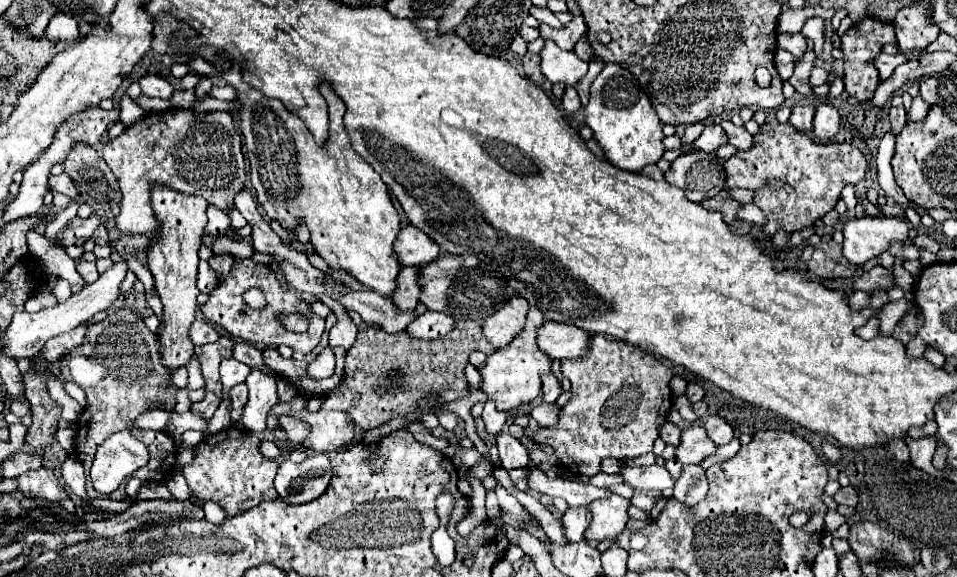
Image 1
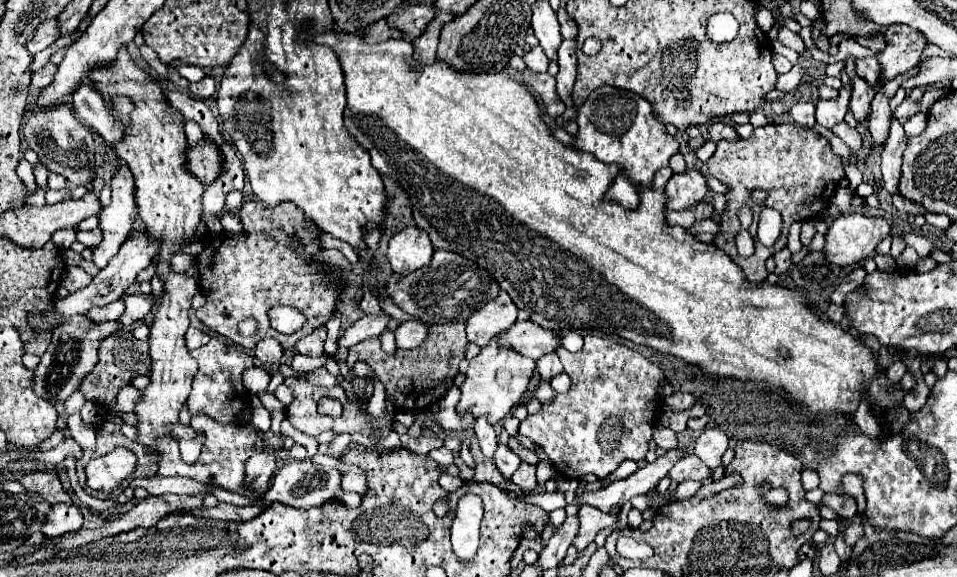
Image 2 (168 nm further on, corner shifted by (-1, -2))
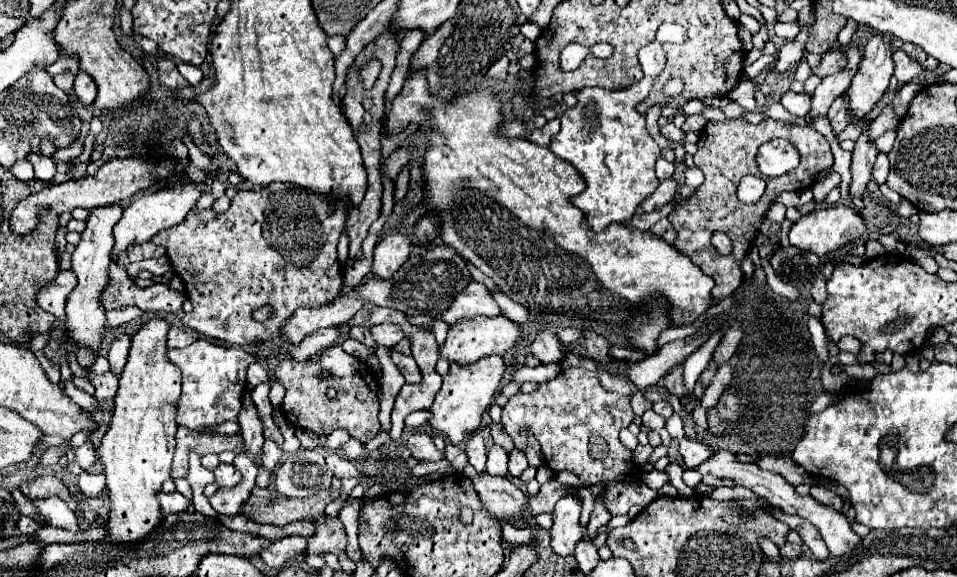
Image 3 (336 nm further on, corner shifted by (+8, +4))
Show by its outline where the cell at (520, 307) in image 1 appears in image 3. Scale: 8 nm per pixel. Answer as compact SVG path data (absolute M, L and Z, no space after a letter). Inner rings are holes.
M472 281L462 293L458 293L450 309L442 315L442 321L446 321L448 325L454 325L462 319L472 319L480 315L496 317L500 315L500 307L484 283Z

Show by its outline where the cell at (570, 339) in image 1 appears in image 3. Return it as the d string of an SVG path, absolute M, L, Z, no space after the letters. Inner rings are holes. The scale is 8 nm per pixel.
M504 315L476 317L472 321L460 321L460 323L452 325L452 329L448 331L446 343L440 347L440 357L468 365L486 355L504 355L506 351L514 349L520 341L522 341L522 329L518 323L510 321L508 317L504 317Z

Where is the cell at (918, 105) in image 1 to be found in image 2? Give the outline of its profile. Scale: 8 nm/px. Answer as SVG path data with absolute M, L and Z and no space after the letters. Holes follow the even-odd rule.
M915 113L905 125L905 135L907 137L913 137L913 135L919 135L923 129L925 129L925 123L927 123L927 115L925 113Z

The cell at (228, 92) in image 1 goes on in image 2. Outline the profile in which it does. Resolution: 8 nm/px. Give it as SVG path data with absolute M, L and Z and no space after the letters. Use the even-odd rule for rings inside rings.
M205 77L199 83L189 83L189 93L199 99L209 99L213 95L213 77Z

